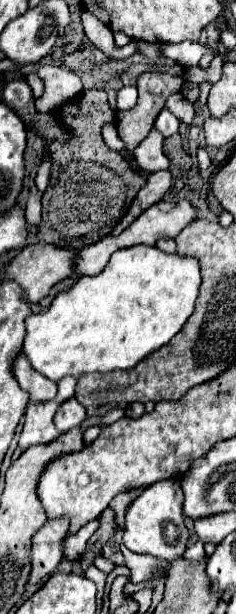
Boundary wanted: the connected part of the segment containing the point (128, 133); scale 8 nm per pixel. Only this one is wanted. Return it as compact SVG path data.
M150 71L138 76L138 80L136 80L136 88L138 88L138 102L136 102L136 106L132 110L126 110L126 112L122 112L122 110L116 112L116 130L118 130L118 136L122 138L124 150L128 154L132 154L132 150L150 134L150 130L154 126L154 120L162 112L168 96L180 92L182 86L184 86L184 78L172 76L172 74L168 73Z

